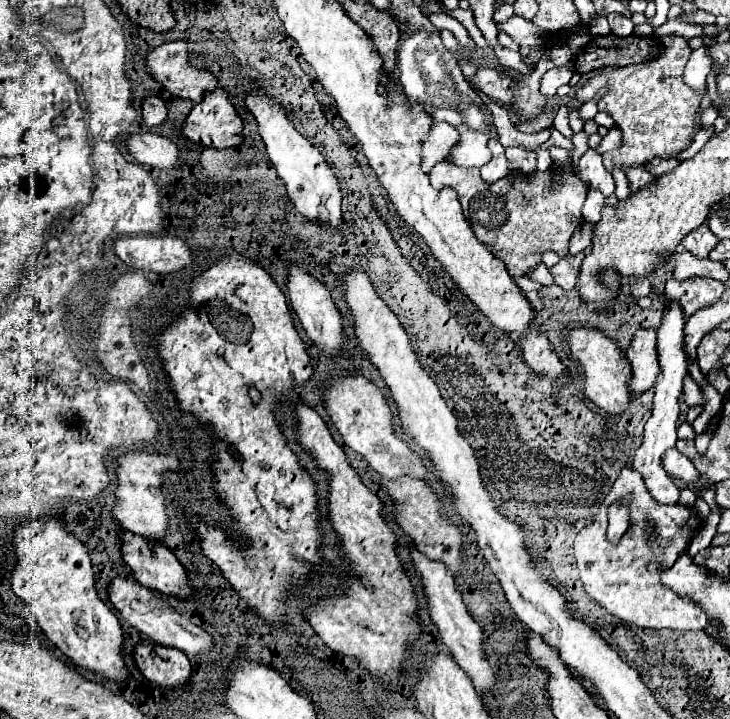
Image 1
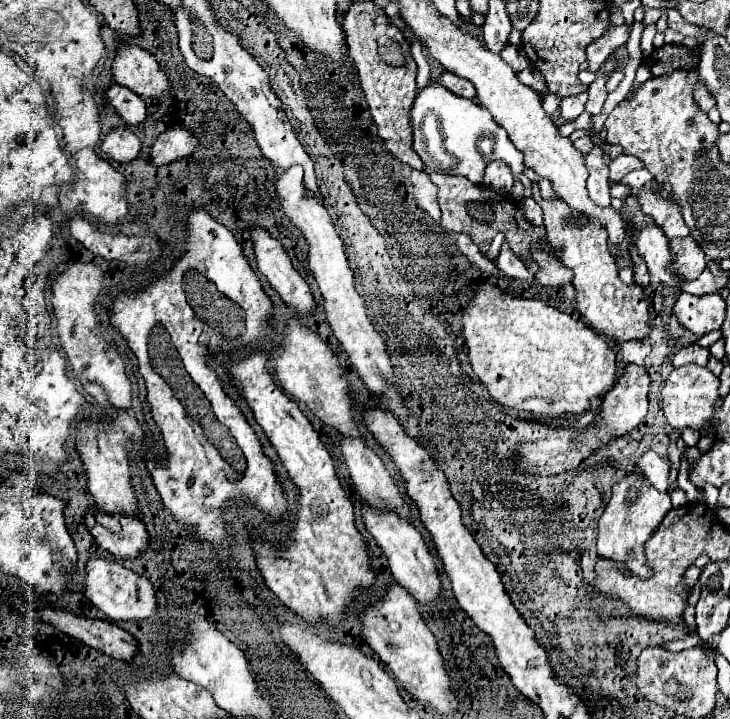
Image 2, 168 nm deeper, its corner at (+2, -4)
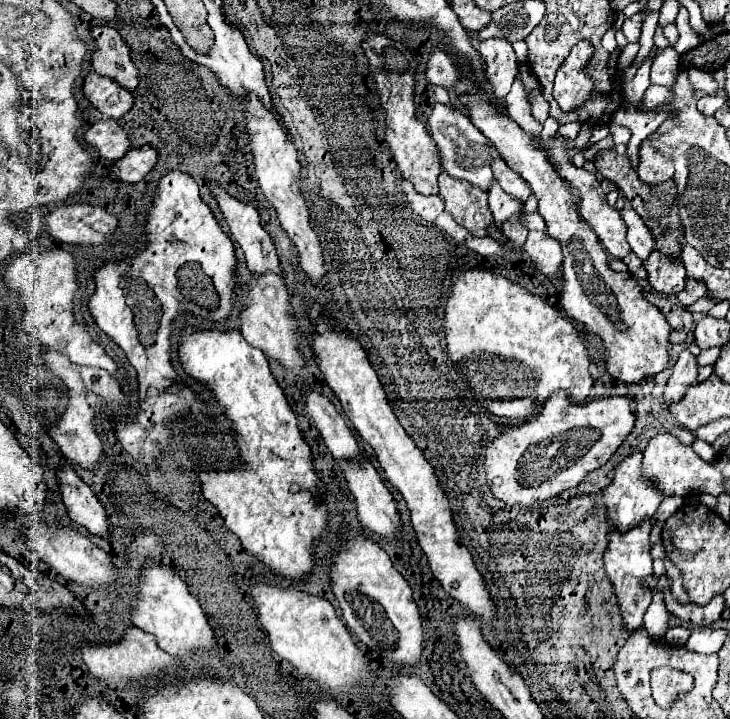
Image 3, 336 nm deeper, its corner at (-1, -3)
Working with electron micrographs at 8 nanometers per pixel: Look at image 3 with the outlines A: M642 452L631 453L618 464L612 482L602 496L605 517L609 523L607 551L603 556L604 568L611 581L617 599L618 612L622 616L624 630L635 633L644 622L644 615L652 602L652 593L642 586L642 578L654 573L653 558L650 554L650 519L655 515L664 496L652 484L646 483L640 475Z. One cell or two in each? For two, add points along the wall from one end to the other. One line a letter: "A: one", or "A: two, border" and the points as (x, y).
A: two, border (649, 519), (644, 519), (637, 526), (631, 527), (624, 532), (611, 530)

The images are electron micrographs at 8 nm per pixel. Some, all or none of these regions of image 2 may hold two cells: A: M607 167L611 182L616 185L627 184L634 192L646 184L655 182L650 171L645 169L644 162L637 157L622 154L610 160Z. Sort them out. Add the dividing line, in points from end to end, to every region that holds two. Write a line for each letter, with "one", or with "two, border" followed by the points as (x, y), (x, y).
A: two, border (644, 167), (631, 170), (614, 182)

